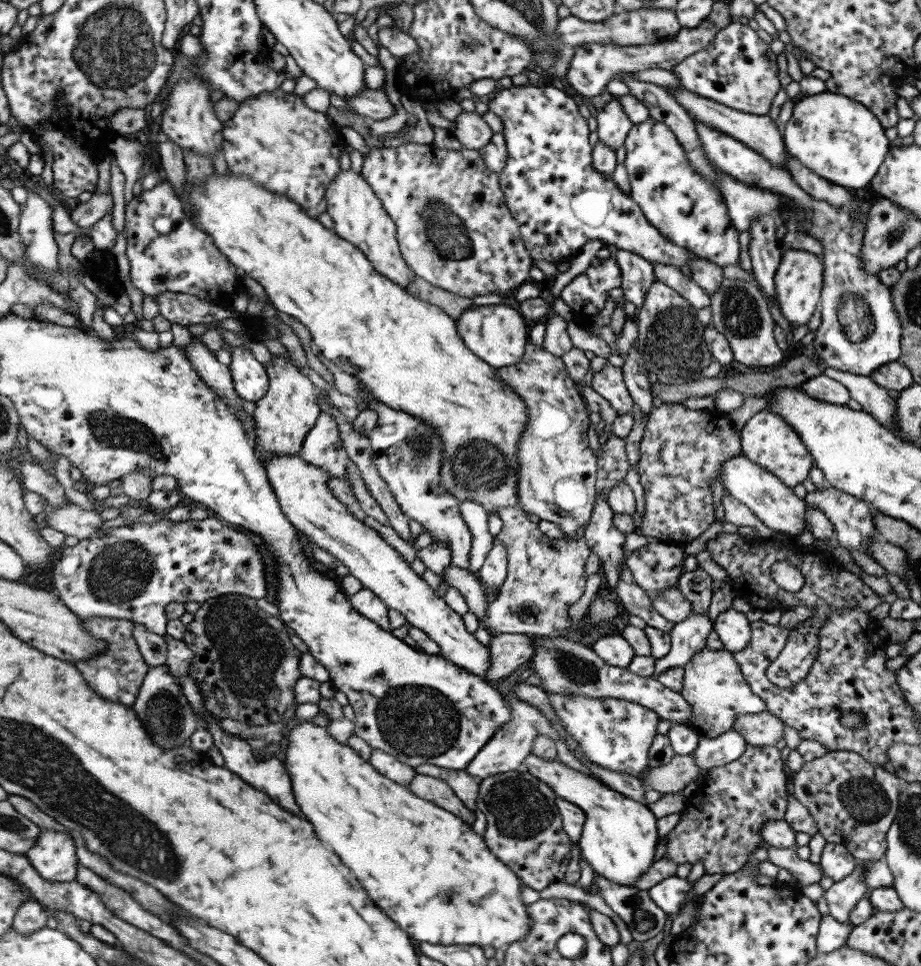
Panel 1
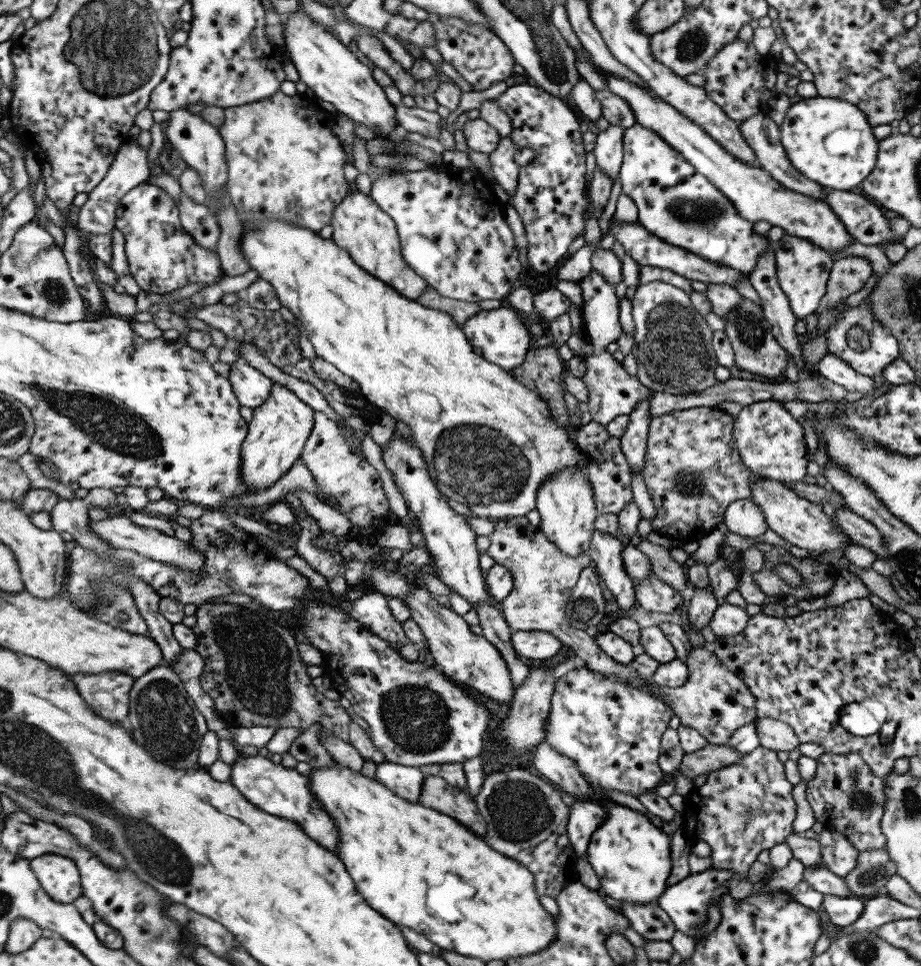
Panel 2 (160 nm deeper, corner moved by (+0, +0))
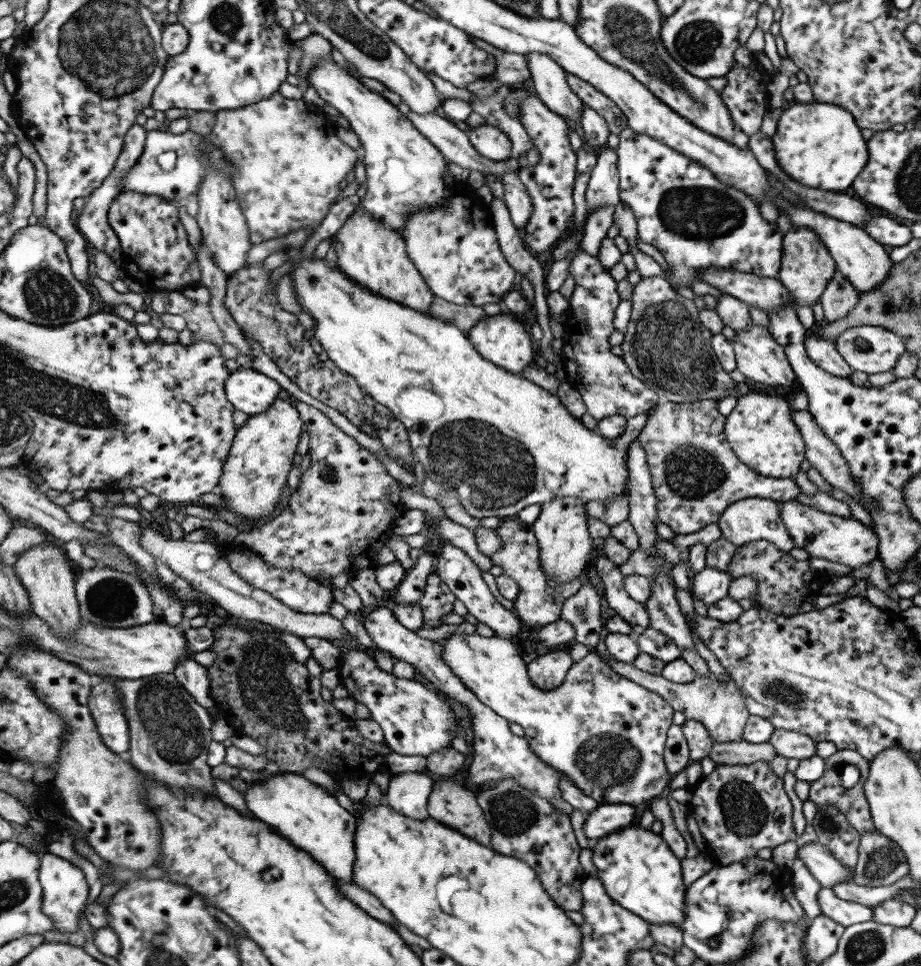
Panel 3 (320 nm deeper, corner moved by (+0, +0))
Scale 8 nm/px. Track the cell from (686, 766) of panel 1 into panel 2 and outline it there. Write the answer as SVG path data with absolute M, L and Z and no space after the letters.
M707 744L692 754L683 754L677 772L693 780L699 774L707 774L709 771L737 763L741 756L727 745Z

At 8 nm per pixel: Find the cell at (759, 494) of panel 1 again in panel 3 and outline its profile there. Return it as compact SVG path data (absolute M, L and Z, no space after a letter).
M796 500L776 502L780 506L780 517L793 539L795 548L805 550L813 558L825 558L831 562L861 568L878 556L878 538L874 530L853 517L837 516L819 512L810 506L803 506Z

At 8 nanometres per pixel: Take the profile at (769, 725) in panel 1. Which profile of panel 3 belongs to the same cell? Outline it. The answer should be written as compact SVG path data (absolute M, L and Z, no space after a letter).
M775 729L767 740L777 756L801 761L815 755L815 743L803 734Z

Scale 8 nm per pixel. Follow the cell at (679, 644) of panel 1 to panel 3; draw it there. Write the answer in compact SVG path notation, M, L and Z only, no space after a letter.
M703 567L700 572L690 576L689 590L702 600L705 606L713 604L727 594L731 578L726 571L720 571L713 567Z

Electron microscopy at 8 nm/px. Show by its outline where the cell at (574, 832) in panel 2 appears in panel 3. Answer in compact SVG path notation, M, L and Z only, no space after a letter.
M599 804L585 816L582 830L589 841L637 823L636 806L625 804Z

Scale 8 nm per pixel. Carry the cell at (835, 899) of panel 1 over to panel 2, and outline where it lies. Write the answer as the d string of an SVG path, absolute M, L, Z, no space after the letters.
M883 846L858 853L855 868L844 881L852 896L867 898L880 892L892 874L896 874L896 866Z

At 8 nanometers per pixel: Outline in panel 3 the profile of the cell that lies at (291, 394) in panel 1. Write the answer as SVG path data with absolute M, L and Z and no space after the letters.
M279 398L274 406L263 414L249 416L238 428L229 456L225 461L222 474L223 498L226 508L249 520L263 520L277 510L287 487L287 478L295 466L297 446L305 423L299 410L288 400Z

